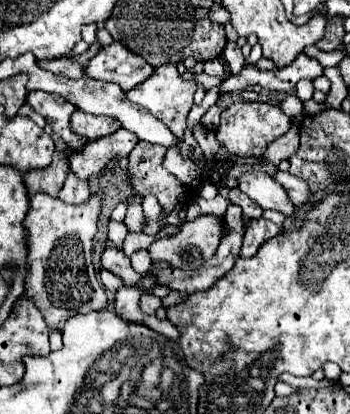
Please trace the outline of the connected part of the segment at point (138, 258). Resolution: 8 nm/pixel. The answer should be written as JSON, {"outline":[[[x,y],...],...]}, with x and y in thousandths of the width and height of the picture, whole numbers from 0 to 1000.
{"outline":[[[397,601],[391,611],[374,616],[374,640],[380,640],[386,655],[414,659],[414,655],[426,655],[426,645],[437,640],[437,630],[431,630],[431,621],[426,621],[426,611],[420,611],[414,601]]]}

